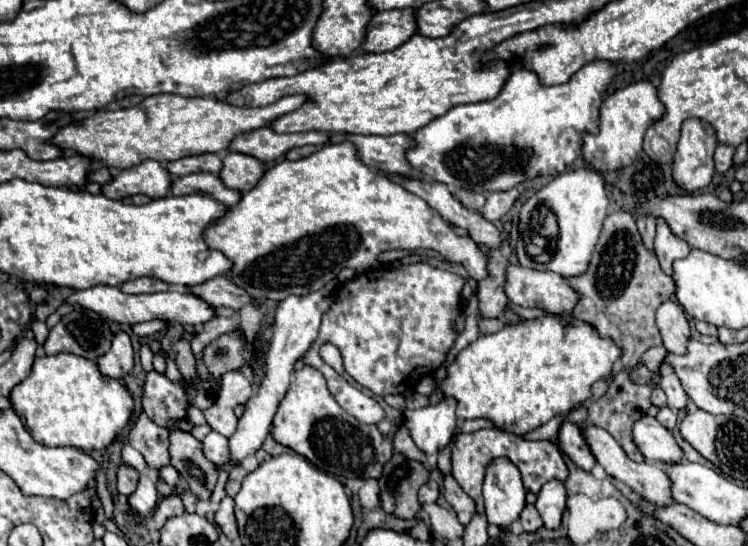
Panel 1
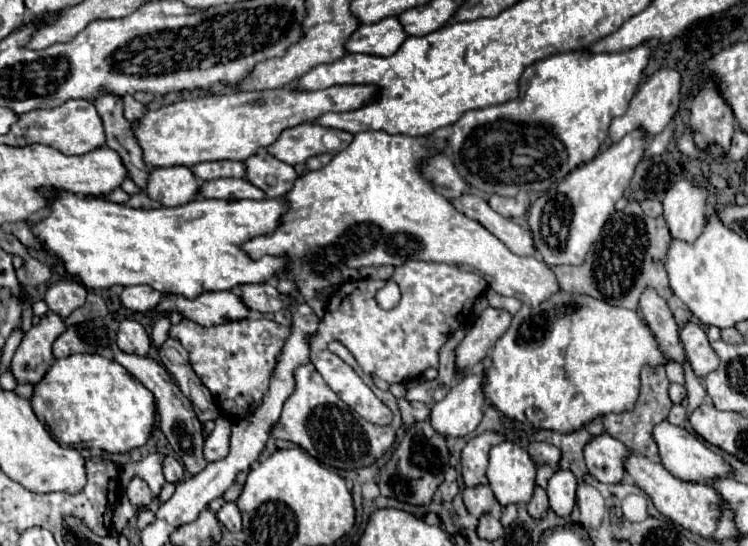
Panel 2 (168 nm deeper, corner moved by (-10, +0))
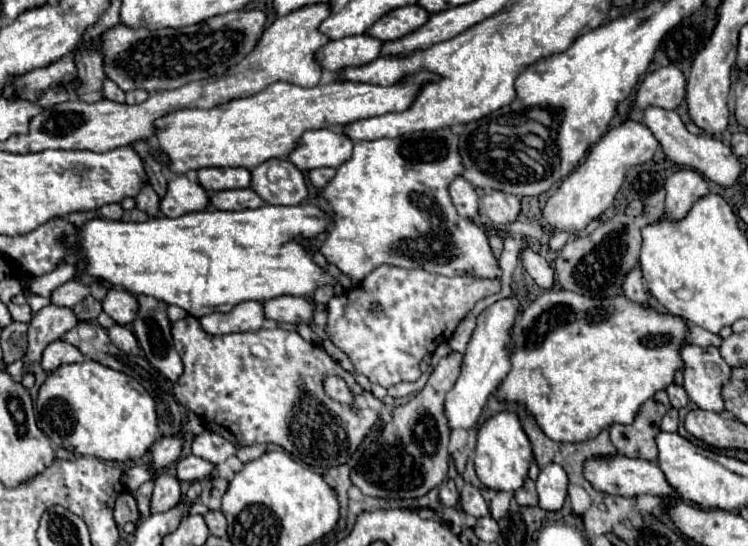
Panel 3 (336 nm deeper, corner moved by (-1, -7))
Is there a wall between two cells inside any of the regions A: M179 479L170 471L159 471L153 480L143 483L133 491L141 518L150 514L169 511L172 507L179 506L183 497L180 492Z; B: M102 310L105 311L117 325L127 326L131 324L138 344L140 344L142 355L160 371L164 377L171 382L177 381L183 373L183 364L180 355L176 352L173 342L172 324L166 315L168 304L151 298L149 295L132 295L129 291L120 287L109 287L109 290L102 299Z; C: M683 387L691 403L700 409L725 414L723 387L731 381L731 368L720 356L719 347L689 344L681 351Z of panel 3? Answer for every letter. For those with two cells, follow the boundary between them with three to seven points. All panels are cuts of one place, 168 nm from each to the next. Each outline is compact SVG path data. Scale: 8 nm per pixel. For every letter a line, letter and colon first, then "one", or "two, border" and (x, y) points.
A: two, border (153, 480), (149, 499), (149, 511), (151, 513)
B: two, border (135, 296), (137, 311), (131, 323)
C: one

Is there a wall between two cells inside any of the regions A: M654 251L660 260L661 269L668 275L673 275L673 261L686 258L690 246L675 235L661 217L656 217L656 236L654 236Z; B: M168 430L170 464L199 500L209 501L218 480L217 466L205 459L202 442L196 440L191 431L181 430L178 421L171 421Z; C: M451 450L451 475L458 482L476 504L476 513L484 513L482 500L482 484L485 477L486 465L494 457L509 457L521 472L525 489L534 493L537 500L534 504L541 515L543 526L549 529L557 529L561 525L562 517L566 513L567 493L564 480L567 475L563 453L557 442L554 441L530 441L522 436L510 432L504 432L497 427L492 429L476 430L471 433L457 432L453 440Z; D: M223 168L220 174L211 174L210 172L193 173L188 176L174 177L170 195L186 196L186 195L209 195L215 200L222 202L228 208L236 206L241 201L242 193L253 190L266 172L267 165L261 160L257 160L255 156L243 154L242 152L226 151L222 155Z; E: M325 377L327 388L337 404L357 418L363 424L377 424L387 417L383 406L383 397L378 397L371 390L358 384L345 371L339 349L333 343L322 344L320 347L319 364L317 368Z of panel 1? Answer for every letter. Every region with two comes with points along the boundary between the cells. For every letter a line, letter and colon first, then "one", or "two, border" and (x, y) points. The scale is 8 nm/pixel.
A: one
B: one
C: two, border (563, 481), (555, 478), (549, 479), (538, 490), (536, 495)
D: two, border (218, 174), (228, 187), (242, 192)
E: two, border (320, 355), (340, 375), (382, 405)

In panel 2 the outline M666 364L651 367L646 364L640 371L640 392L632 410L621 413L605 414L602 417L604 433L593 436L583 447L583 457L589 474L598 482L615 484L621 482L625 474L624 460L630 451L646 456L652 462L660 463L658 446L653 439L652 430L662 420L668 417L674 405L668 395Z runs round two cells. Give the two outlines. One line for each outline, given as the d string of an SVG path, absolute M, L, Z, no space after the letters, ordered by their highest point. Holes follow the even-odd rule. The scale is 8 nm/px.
M646 364L640 371L640 392L637 401L632 410L627 410L621 413L605 414L602 417L604 433L614 436L616 440L622 442L629 451L636 452L641 456L646 456L652 462L660 463L658 454L658 446L653 439L652 430L662 420L668 417L671 407L674 405L668 395L668 386L670 385L667 378L666 364L659 364L651 367Z
M607 433L593 436L583 447L589 474L605 484L621 482L625 474L624 460L629 452L622 442Z

